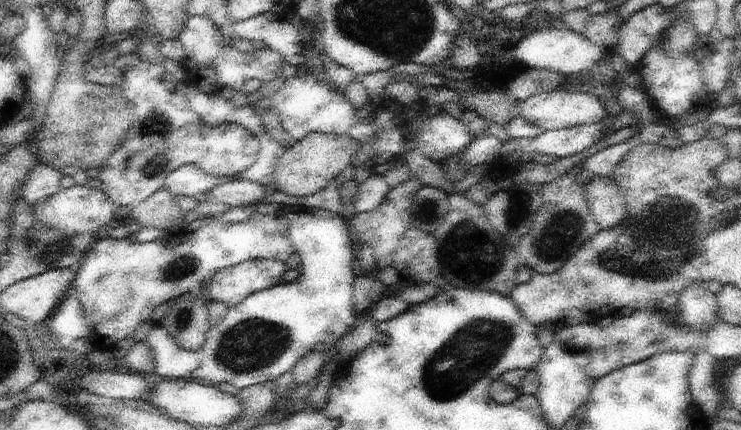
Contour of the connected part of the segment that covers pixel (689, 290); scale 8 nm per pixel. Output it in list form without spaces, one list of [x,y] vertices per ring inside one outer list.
[[[703,281],[690,282],[678,294],[677,304],[685,325],[694,330],[704,332],[710,330],[714,324],[722,322],[716,295],[706,288]]]

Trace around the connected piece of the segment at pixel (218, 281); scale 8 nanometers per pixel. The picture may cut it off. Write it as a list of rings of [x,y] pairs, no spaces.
[[[272,259],[248,260],[224,268],[210,282],[210,300],[234,308],[255,292],[278,285],[287,269],[284,261]]]

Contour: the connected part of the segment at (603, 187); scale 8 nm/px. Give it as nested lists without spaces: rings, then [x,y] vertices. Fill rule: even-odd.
[[[594,175],[585,187],[590,212],[600,230],[610,230],[628,216],[622,187],[611,176]]]

